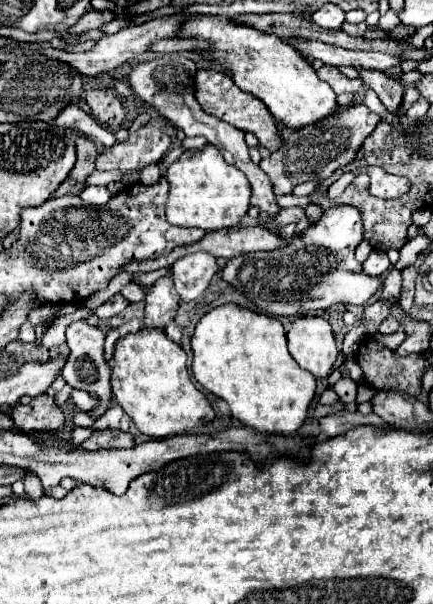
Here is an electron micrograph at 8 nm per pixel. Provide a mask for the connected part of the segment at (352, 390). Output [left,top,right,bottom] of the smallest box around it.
[333,377,357,403]

